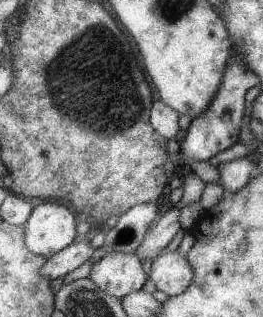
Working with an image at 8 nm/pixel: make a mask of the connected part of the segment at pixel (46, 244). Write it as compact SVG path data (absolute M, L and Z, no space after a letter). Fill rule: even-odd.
M44 200L36 205L24 225L27 247L46 258L64 250L76 237L76 217L60 201Z

